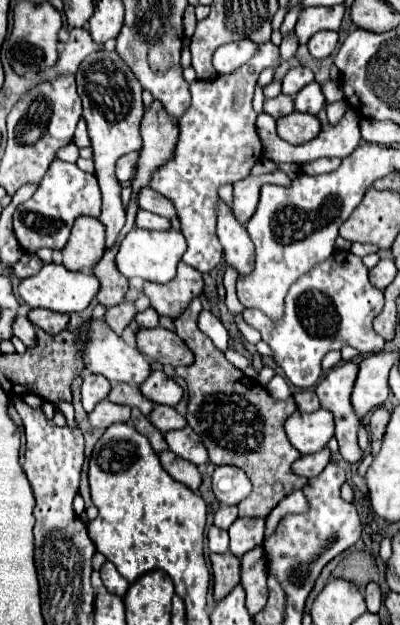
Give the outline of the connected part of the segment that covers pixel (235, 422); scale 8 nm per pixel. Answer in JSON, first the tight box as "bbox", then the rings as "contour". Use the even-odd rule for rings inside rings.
{"bbox":[176,300,308,518],"contour":[[[192,300],[186,312],[176,320],[176,334],[186,342],[194,354],[190,366],[176,368],[188,384],[188,426],[202,438],[210,460],[216,466],[232,464],[246,472],[252,482],[252,492],[246,500],[238,504],[242,518],[266,518],[272,508],[278,506],[292,490],[304,490],[308,484],[306,478],[292,472],[292,464],[302,456],[286,438],[284,422],[290,414],[298,410],[294,400],[272,400],[268,390],[262,388],[256,380],[248,378],[244,372],[234,368],[226,356],[212,344],[212,340],[198,328],[198,316],[202,312],[200,300]],[[294,484],[294,488],[292,488]]]}

